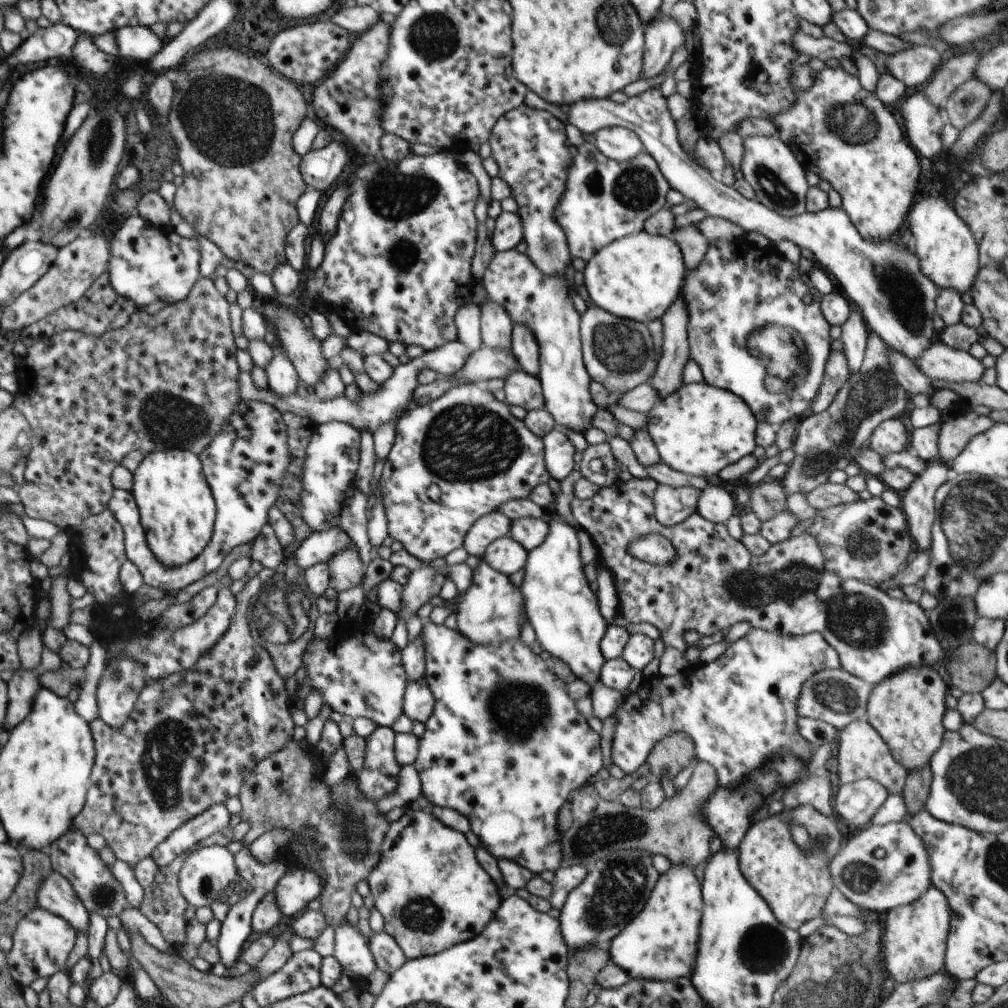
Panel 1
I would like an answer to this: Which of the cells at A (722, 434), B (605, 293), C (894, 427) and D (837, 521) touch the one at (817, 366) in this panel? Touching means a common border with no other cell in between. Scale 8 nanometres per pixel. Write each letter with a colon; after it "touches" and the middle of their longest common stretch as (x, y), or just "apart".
A: touches (735, 395)
B: touches (682, 283)
C: apart
D: apart

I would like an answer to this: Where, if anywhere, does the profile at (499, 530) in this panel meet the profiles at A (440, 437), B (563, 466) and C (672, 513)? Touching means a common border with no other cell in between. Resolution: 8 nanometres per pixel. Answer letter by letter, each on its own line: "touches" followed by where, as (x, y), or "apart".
A: touches (474, 522)
B: apart
C: apart

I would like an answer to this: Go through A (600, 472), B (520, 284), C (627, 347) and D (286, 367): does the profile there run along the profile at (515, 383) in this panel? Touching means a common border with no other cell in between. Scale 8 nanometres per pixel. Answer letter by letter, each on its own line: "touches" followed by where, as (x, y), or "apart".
A: apart
B: touches (542, 390)
C: apart
D: apart

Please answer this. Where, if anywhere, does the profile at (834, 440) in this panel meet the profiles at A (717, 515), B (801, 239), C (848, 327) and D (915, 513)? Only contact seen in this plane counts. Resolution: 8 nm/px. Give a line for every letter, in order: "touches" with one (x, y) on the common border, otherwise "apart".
A: apart
B: touches (880, 337)
C: touches (863, 353)
D: apart

